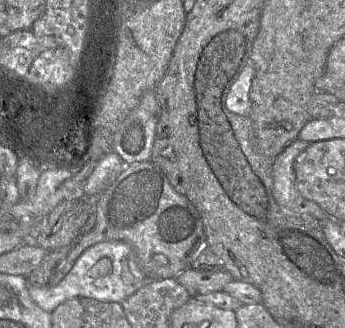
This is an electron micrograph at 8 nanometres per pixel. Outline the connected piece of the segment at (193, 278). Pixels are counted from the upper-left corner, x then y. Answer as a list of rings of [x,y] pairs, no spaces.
[[[187,268],[177,275],[175,280],[194,298],[200,295],[223,291],[226,284],[234,279],[227,271],[203,273]]]

